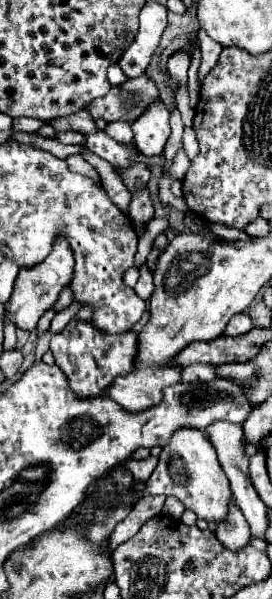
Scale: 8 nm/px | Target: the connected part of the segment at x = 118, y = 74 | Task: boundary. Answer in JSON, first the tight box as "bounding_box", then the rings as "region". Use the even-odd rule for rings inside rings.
{"bounding_box":[107,61,127,85],"region":[[[117,61],[109,65],[109,69],[107,69],[107,77],[109,77],[109,83],[111,83],[111,85],[121,85],[121,83],[127,79],[127,75],[123,73],[123,69],[119,67]]]}

